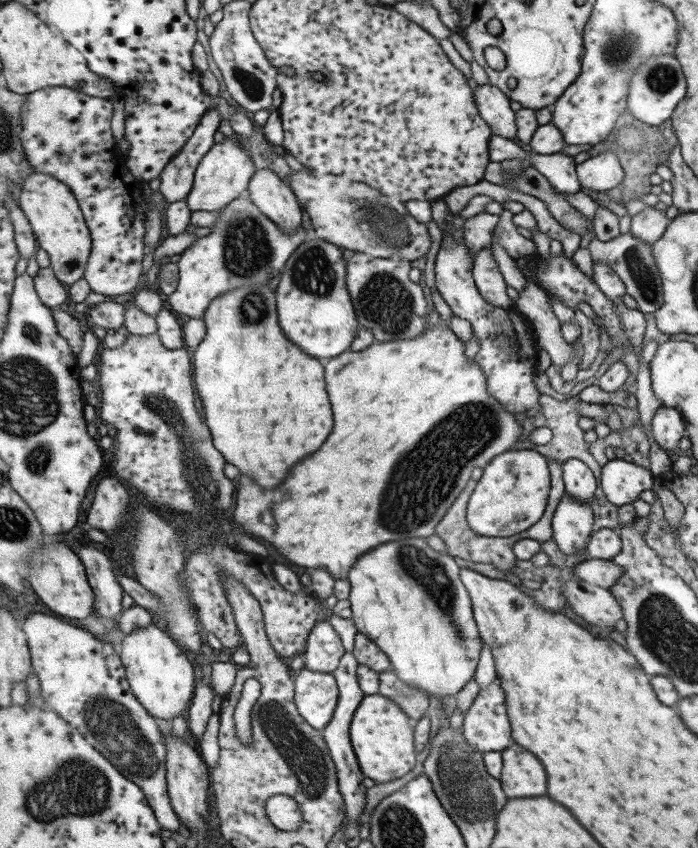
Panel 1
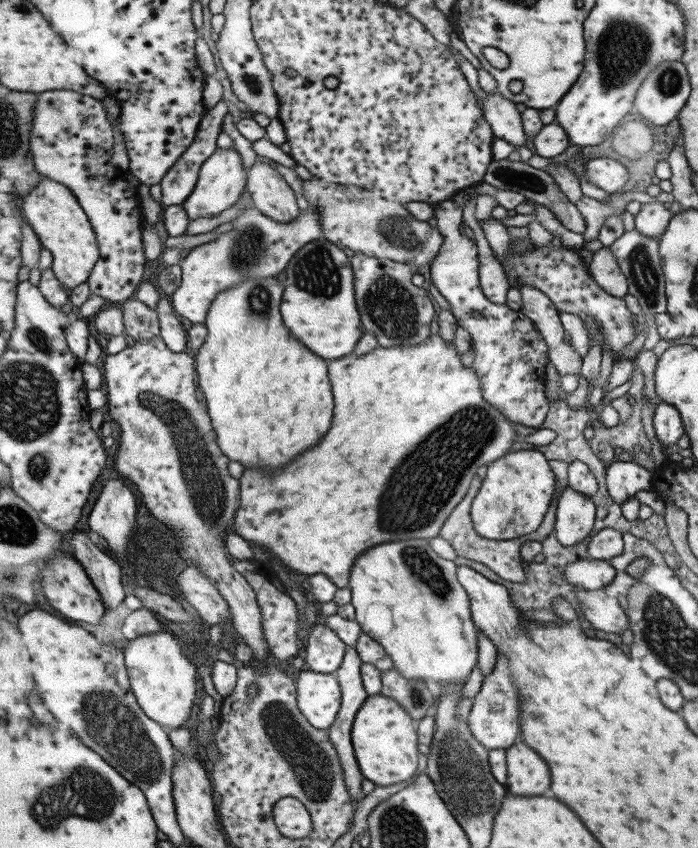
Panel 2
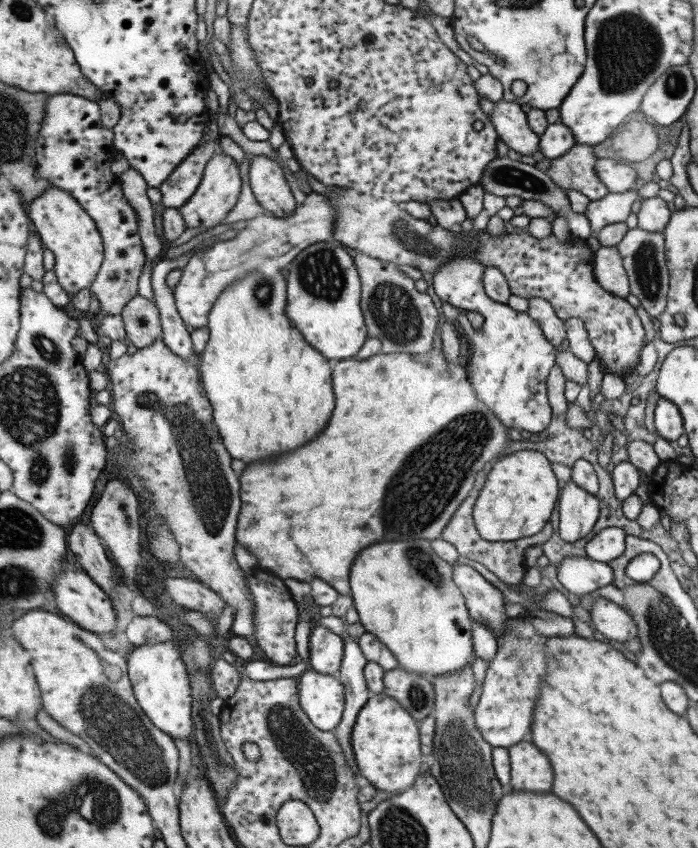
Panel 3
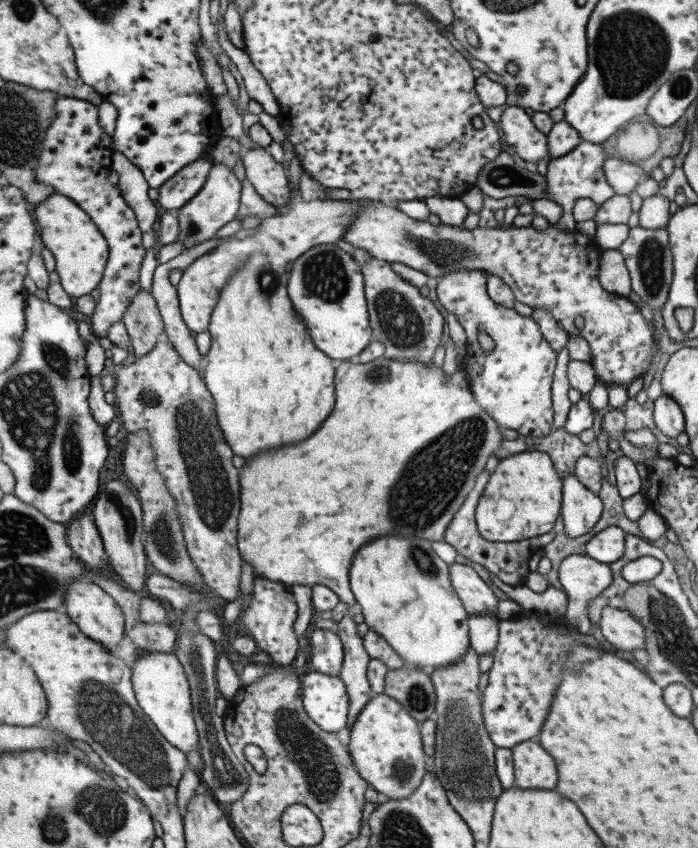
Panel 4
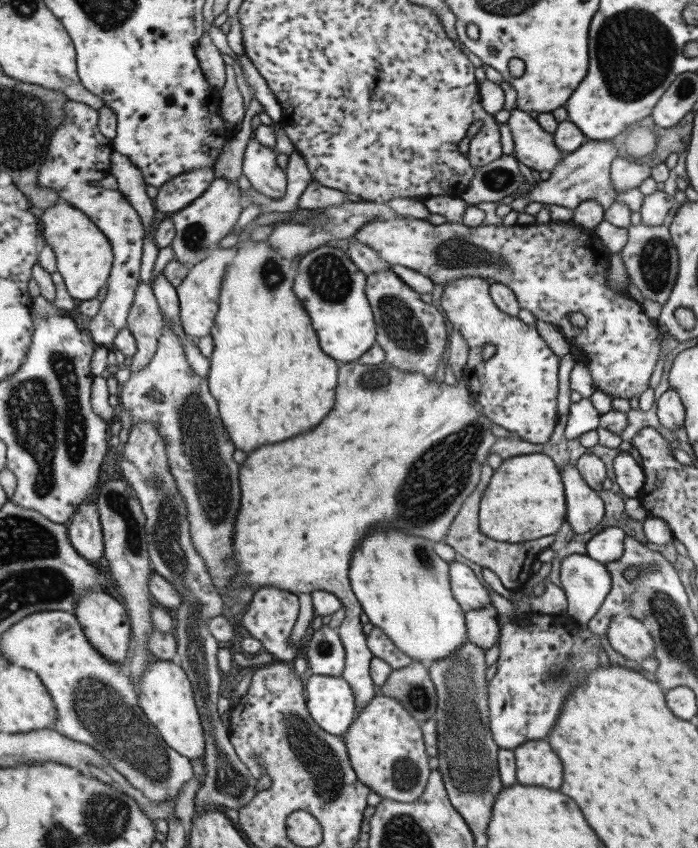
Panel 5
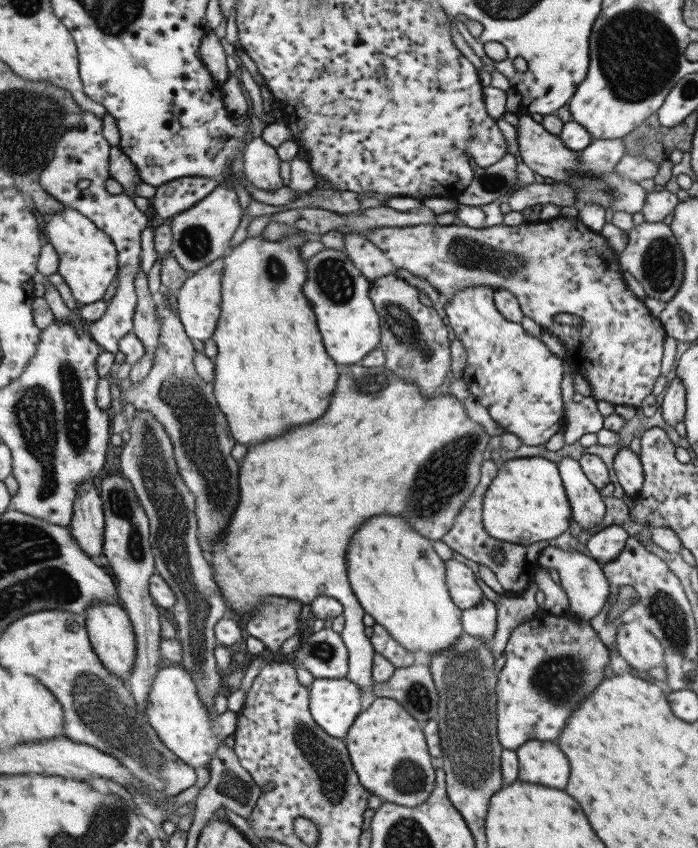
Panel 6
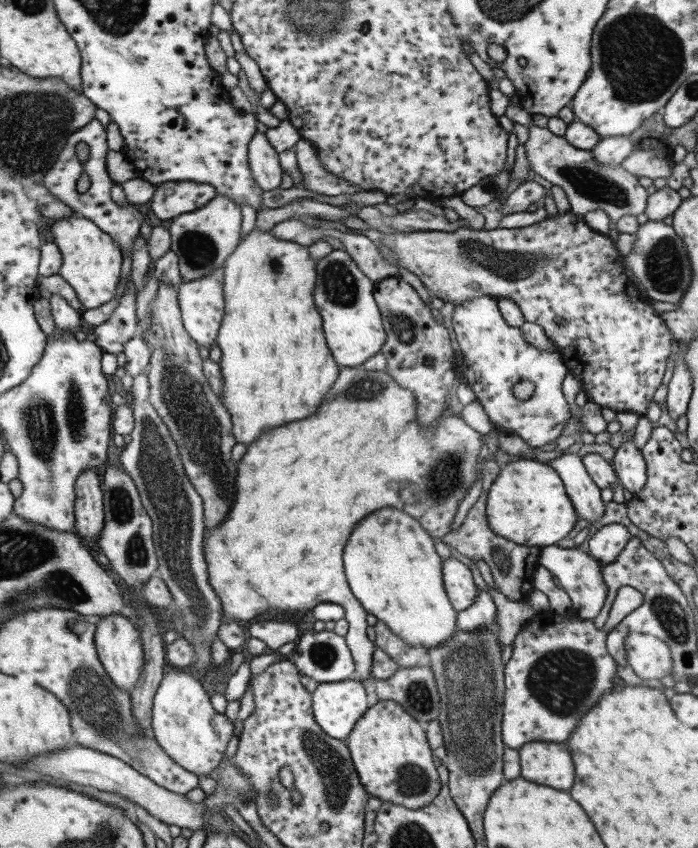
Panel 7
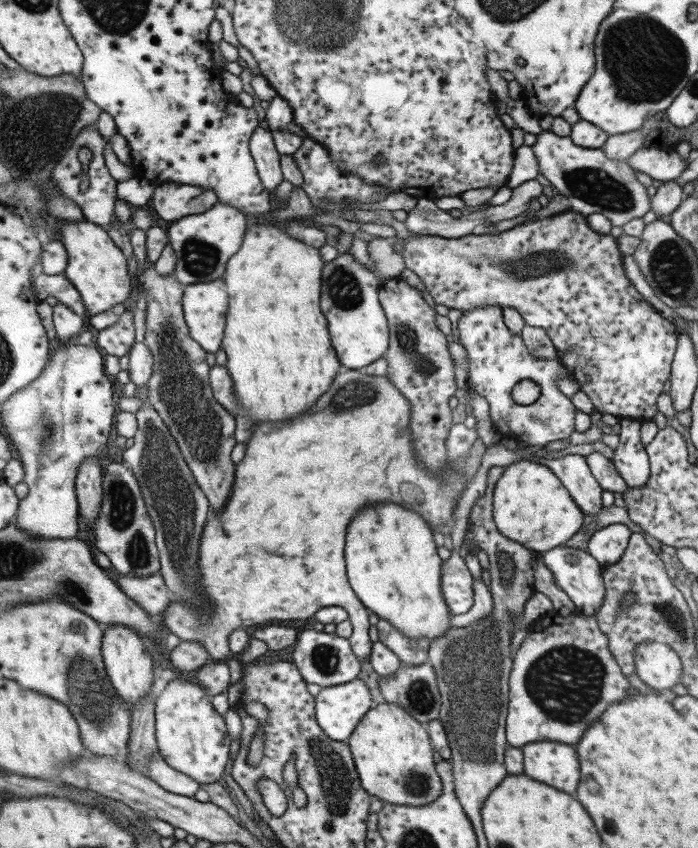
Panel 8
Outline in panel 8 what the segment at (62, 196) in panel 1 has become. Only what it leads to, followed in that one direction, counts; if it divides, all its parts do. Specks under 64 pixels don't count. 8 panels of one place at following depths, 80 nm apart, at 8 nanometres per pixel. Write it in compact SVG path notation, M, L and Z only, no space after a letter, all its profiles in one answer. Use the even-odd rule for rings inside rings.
M86 219L69 221L60 230L60 241L66 246L69 253L69 264L64 274L81 293L91 316L105 312L114 304L121 304L130 298L131 280L127 276L125 258L105 231L106 229L101 225Z

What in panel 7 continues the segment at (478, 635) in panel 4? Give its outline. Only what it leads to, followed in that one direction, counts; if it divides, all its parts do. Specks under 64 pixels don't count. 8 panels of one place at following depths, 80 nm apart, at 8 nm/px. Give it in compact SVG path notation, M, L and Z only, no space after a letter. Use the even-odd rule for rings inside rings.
M478 589L473 604L464 611L456 613L455 622L458 630L480 630L489 628L496 618L496 606L487 591Z

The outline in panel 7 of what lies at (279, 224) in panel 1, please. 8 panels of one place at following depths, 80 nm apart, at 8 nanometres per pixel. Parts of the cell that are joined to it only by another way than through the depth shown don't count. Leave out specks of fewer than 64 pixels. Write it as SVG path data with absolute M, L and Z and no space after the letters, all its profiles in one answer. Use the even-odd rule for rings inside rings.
M254 133L247 147L247 160L251 176L261 190L278 188L282 170L278 152L269 144L264 133Z

